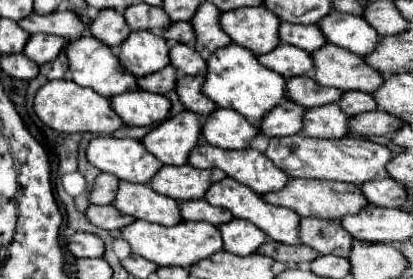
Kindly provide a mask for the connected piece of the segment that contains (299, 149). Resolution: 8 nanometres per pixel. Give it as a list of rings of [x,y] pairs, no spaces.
[[[299,133],[291,137],[273,137],[269,141],[265,155],[289,177],[345,181],[353,185],[387,177],[387,163],[393,159],[393,153],[389,147],[363,137],[349,135],[343,139],[313,139]]]

